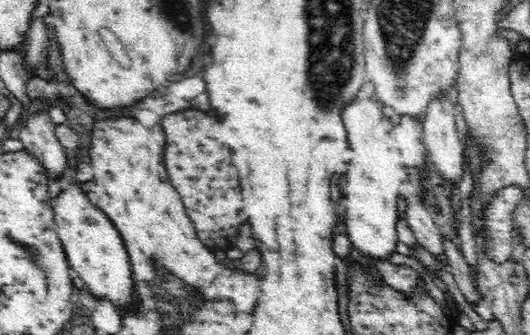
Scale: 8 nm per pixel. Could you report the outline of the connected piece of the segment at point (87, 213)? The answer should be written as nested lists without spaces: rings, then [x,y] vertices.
[[[75,183],[67,186],[51,204],[51,212],[55,212],[55,222],[61,228],[59,238],[67,262],[87,284],[87,288],[91,288],[89,292],[95,298],[103,298],[103,301],[114,304],[119,310],[137,310],[138,295],[133,284],[134,277],[128,252],[110,218],[98,206],[93,205],[83,193],[81,185]]]

